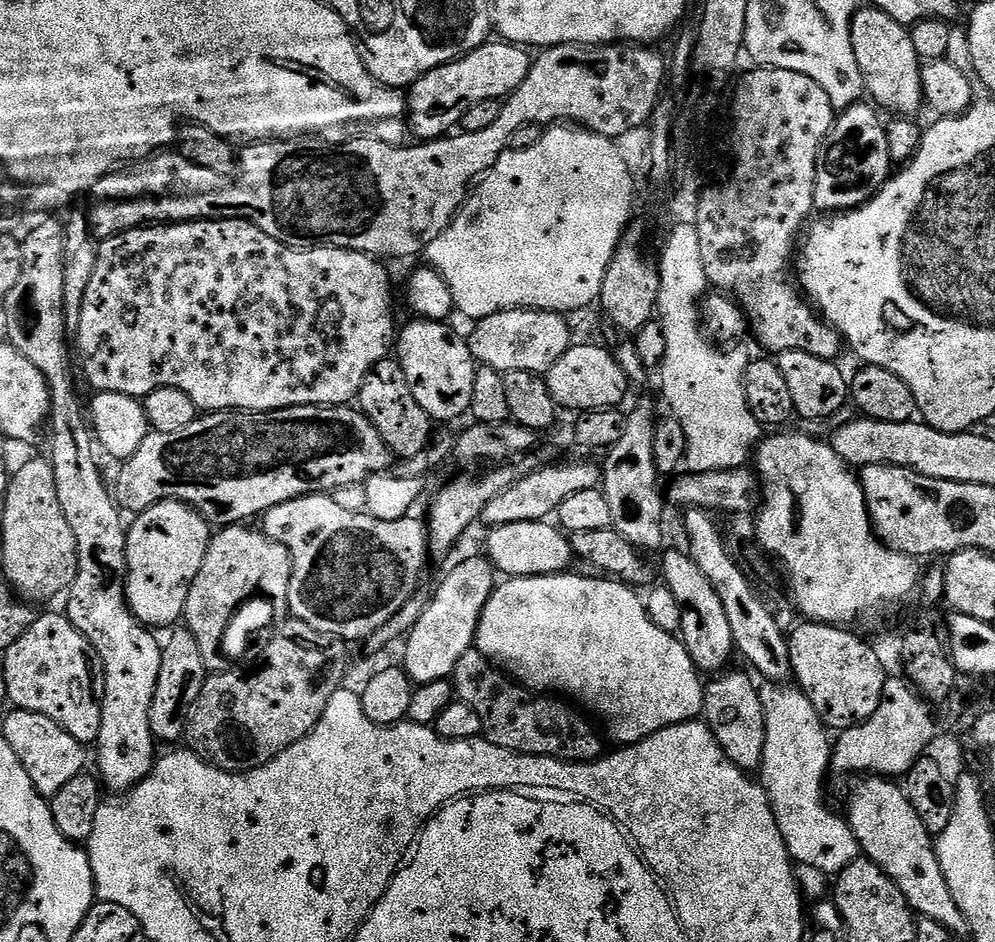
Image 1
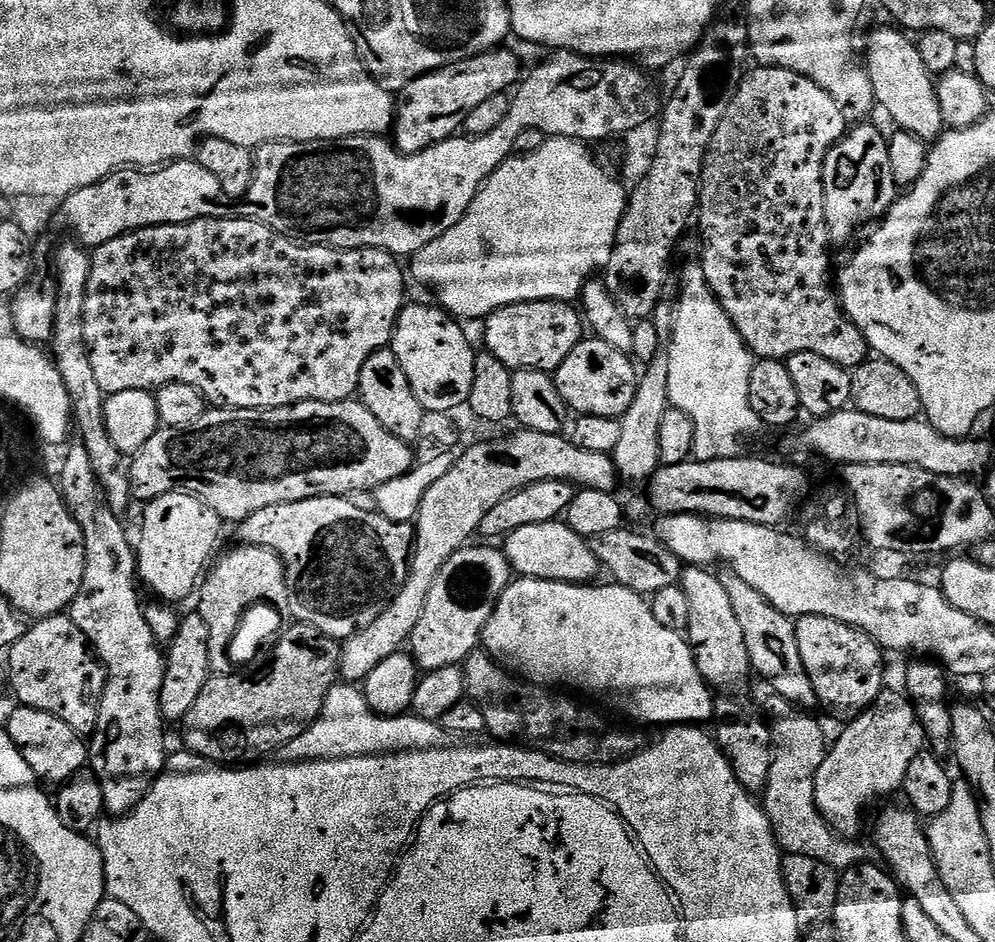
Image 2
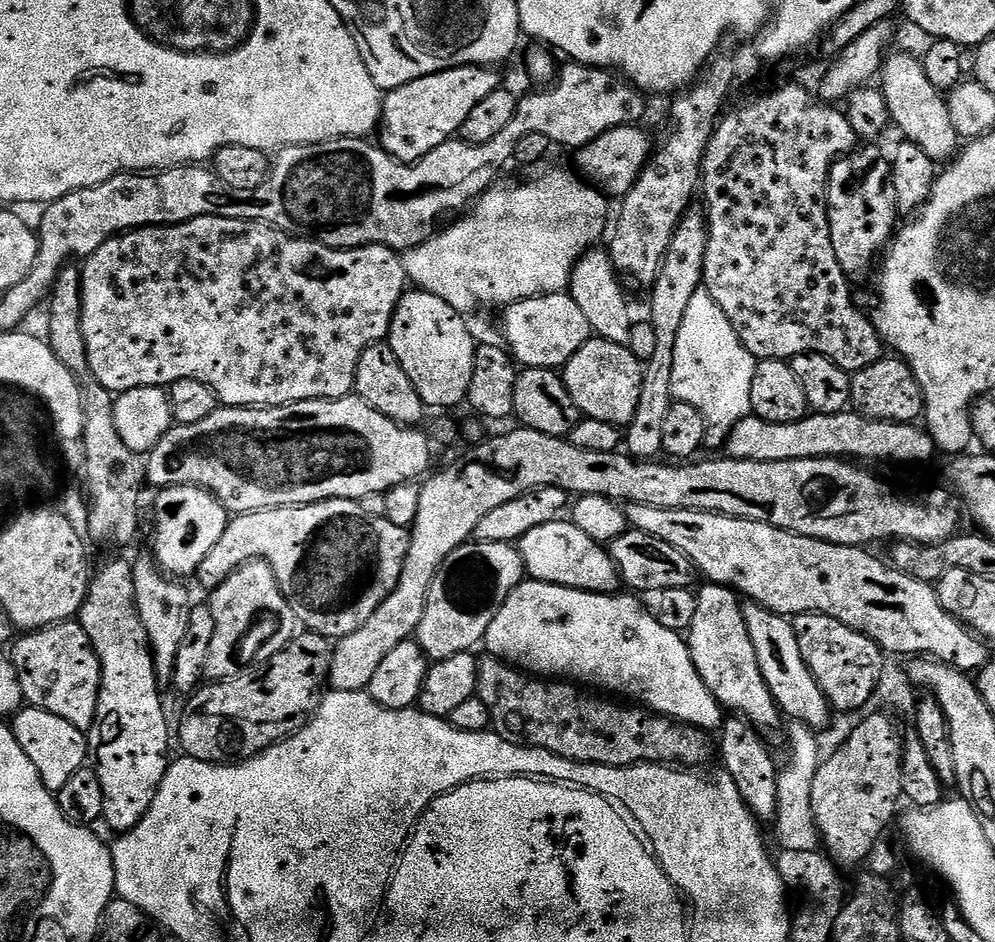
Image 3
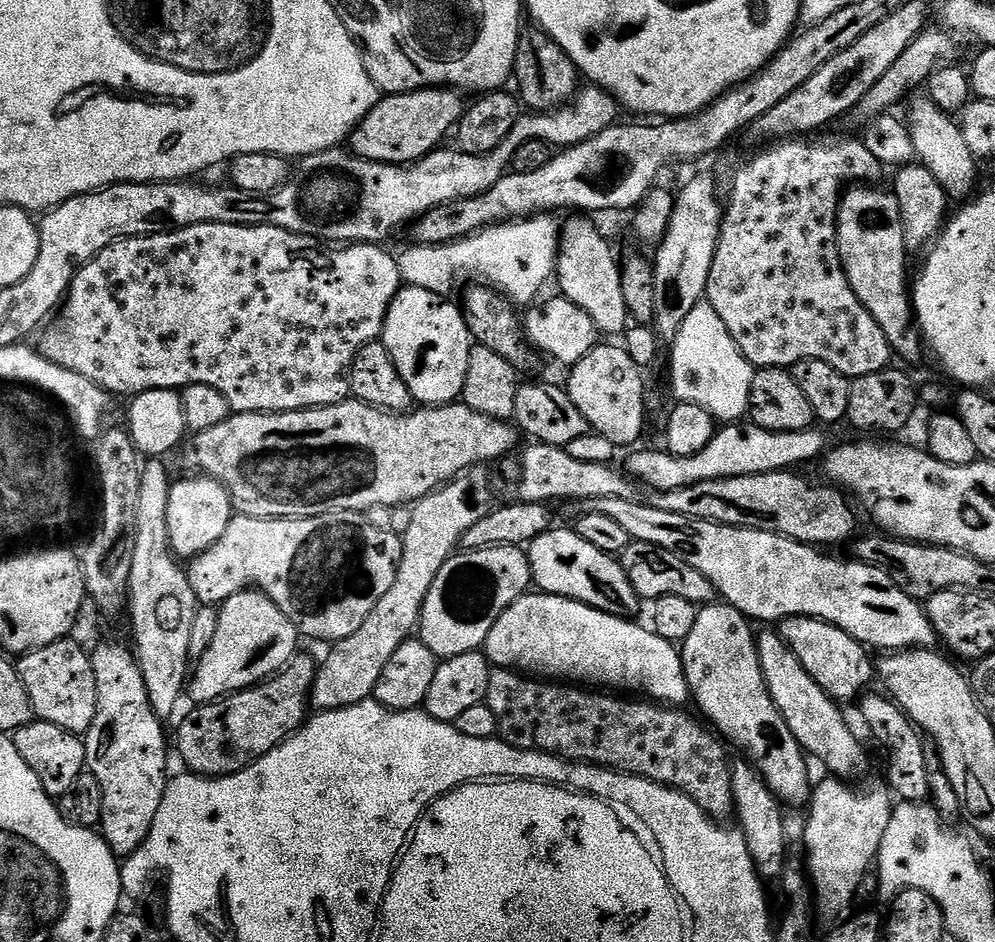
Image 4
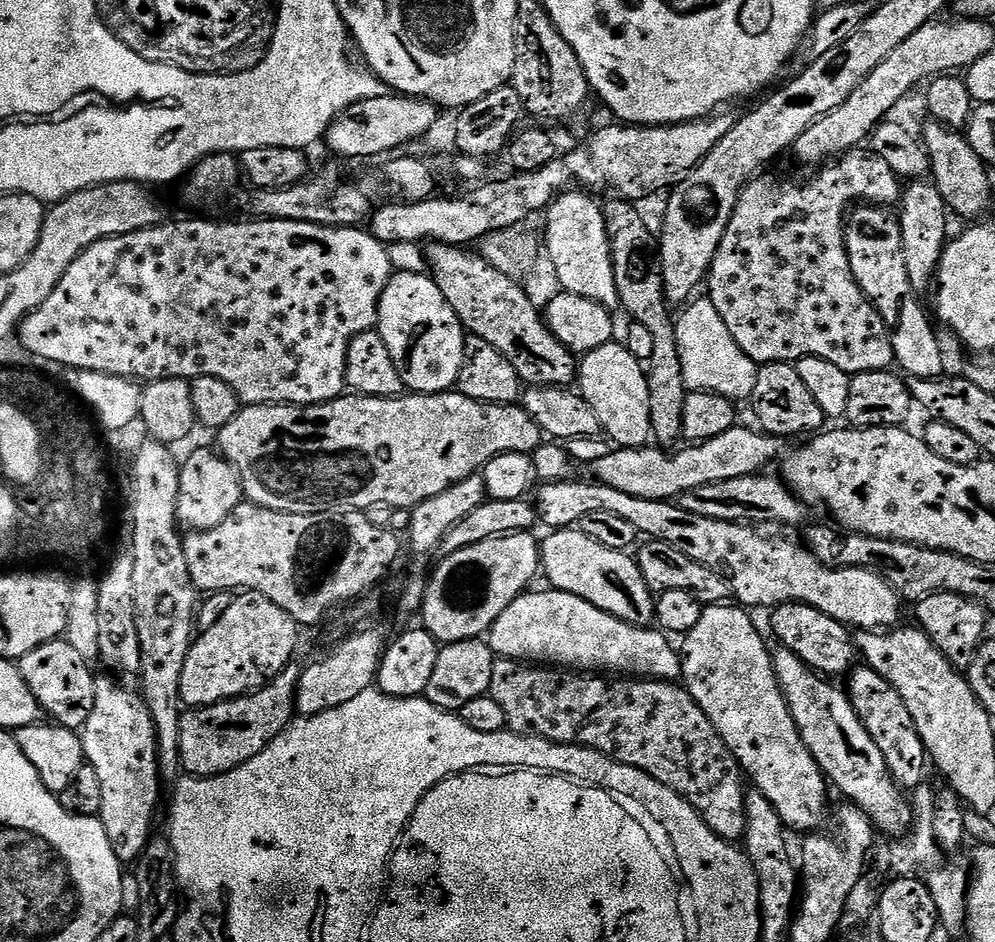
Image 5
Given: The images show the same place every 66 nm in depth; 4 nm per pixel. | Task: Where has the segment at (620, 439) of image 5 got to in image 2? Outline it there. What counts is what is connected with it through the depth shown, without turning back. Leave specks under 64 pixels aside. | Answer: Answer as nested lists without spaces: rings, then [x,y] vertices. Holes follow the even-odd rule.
[[[585,338],[570,350],[566,362],[556,368],[554,379],[558,394],[562,394],[573,413],[619,420],[630,410],[630,402],[634,402],[638,368],[629,353],[614,350],[614,346],[601,340]]]

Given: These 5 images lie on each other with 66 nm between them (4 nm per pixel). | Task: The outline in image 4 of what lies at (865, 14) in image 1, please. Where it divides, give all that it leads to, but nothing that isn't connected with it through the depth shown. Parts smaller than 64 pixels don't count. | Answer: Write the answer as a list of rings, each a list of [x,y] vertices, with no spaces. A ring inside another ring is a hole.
[[[922,94],[914,97],[908,108],[906,127],[912,139],[913,153],[934,174],[934,178],[938,178],[949,197],[966,195],[976,180],[978,157],[970,150],[970,146],[966,146],[959,123],[943,108],[939,108],[930,95]]]

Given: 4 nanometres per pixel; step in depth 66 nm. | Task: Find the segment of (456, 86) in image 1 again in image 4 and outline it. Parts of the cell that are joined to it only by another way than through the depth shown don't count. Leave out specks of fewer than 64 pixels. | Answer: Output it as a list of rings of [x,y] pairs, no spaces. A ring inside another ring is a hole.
[[[429,86],[385,95],[350,133],[351,151],[386,164],[411,164],[441,147],[444,135],[459,125],[466,100],[452,86]]]

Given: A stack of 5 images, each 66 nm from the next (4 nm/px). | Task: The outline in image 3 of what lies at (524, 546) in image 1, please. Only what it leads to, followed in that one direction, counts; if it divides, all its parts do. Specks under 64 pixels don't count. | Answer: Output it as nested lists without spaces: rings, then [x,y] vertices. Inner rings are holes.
[[[557,518],[542,526],[534,526],[518,542],[520,557],[524,560],[527,575],[543,584],[561,584],[564,588],[577,588],[579,592],[612,594],[621,587],[620,571],[612,560],[612,553],[601,541],[596,540],[579,523],[572,524]]]

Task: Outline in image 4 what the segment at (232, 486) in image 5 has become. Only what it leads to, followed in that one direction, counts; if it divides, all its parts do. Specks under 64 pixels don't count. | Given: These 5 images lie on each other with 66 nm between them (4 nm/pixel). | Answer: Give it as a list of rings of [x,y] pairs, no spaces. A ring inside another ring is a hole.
[[[196,474],[193,480],[177,479],[172,485],[166,506],[166,526],[170,530],[172,550],[177,557],[191,558],[218,542],[222,530],[226,530],[232,521],[232,507],[234,501],[219,480],[205,474]]]

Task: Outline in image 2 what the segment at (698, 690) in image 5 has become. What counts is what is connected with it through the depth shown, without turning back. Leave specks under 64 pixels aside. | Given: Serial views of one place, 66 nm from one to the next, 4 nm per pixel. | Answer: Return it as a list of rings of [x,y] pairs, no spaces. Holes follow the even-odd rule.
[[[688,566],[682,572],[682,587],[690,601],[690,622],[686,639],[696,653],[696,665],[702,678],[713,689],[736,690],[752,672],[752,663],[746,650],[746,638],[742,638],[742,625],[730,606],[730,594],[722,586],[719,575],[704,566]]]

